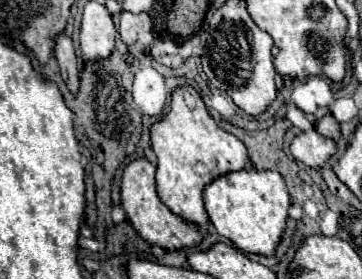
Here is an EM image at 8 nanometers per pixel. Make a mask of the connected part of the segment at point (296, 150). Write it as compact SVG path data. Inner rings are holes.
M308 130L308 132L300 132L292 138L290 152L292 152L294 160L298 160L310 168L320 168L336 152L336 144L332 138L320 136L316 130Z

